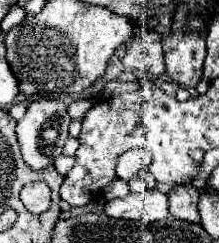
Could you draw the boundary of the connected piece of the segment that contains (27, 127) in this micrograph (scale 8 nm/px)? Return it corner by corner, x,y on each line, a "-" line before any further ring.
36,100
28,106
24,118
18,122
16,134
18,134
18,144
24,162
32,170
44,170
52,166
52,162
62,154
64,142
68,138
68,124
70,116
66,114
66,104
58,100

